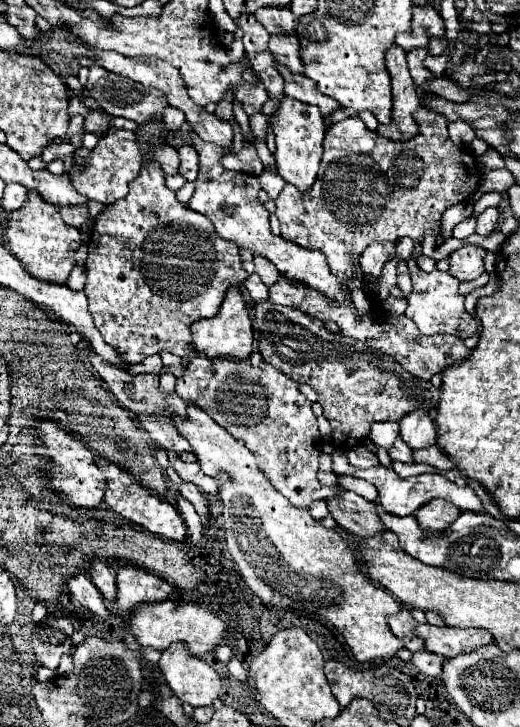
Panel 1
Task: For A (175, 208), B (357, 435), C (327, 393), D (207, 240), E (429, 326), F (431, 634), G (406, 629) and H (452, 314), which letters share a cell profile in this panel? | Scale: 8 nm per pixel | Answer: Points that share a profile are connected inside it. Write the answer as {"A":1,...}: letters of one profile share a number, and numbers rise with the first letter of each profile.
{"A":1,"B":2,"C":2,"D":1,"E":3,"F":4,"G":5,"H":3}

